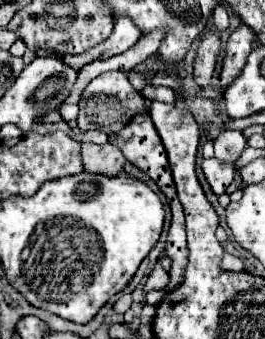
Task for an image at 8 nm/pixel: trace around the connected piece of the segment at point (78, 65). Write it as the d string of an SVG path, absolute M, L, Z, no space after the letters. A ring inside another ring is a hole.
M119 16L115 22L115 30L113 34L99 46L93 46L91 50L85 50L81 54L65 54L61 58L63 64L67 64L69 68L73 68L75 72L79 72L85 64L91 64L95 60L107 60L111 56L123 54L125 50L129 50L137 40L141 38L141 30L135 26L135 22L129 16Z

